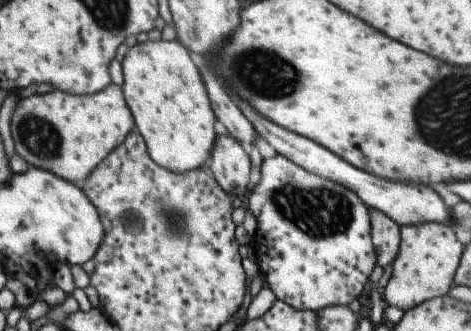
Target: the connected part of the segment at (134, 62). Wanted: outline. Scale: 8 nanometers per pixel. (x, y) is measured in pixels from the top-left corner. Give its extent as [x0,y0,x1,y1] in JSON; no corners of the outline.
[121,40,214,173]

